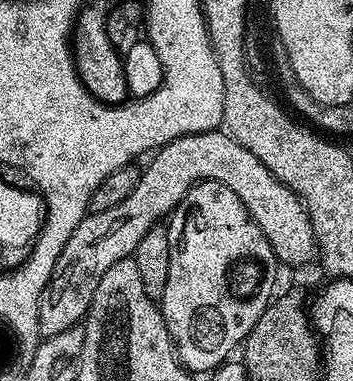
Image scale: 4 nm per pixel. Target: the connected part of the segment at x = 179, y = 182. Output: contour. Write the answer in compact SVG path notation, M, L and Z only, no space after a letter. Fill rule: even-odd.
M215 129L176 138L174 142L162 146L149 160L149 163L144 163L139 184L135 184L135 192L131 192L127 200L115 204L115 208L107 208L107 212L86 213L79 228L71 232L71 240L63 244L63 252L59 252L59 260L55 260L51 280L47 280L47 288L43 288L43 296L39 300L39 332L42 339L59 336L59 332L67 332L67 328L72 326L81 326L91 308L91 300L95 300L95 288L99 288L103 272L107 272L111 264L132 256L139 240L161 222L160 218L168 219L173 209L183 200L183 196L187 196L189 189L198 186L200 182L227 184L227 188L231 188L231 192L235 192L235 196L243 200L247 212L253 217L253 223L265 233L265 239L271 244L278 263L301 266L318 257L317 237L313 235L309 213L301 203L301 197L287 188L287 184L280 182L251 151L240 146L228 133Z

